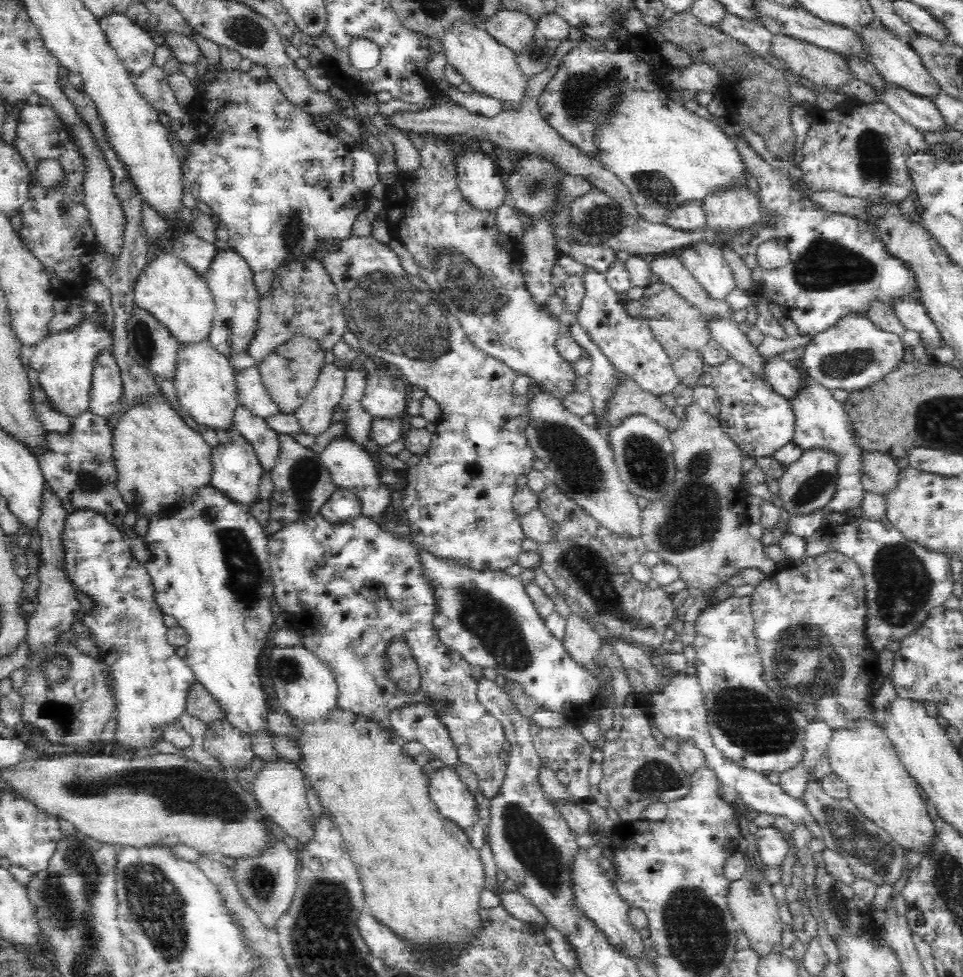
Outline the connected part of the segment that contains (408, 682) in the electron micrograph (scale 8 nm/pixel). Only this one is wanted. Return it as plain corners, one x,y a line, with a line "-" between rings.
394,641
389,648
389,657
393,662
391,673
393,679
408,692
414,692
418,688
418,669
416,663
408,651
408,647
402,641

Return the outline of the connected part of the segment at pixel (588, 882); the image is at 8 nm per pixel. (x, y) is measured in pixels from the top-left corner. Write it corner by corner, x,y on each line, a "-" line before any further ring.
577,846
570,861
570,893
573,904
587,919
591,920
606,936
612,945
621,945
623,950
632,955
642,955
643,940
632,928
626,917
626,904
622,903
614,885
611,884
606,872
598,865
600,850
598,848
580,848

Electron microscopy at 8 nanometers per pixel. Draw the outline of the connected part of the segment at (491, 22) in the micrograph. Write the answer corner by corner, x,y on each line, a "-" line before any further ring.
498,9
484,20
483,28
500,44
512,50
522,50
526,42
532,41
537,22
518,10

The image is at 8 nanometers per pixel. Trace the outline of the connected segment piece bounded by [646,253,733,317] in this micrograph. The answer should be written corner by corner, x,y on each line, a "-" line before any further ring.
672,253
646,257
652,274
658,276
660,283
668,284
681,298
696,306
706,316
733,316
733,311
725,300
711,300
698,284
694,276

